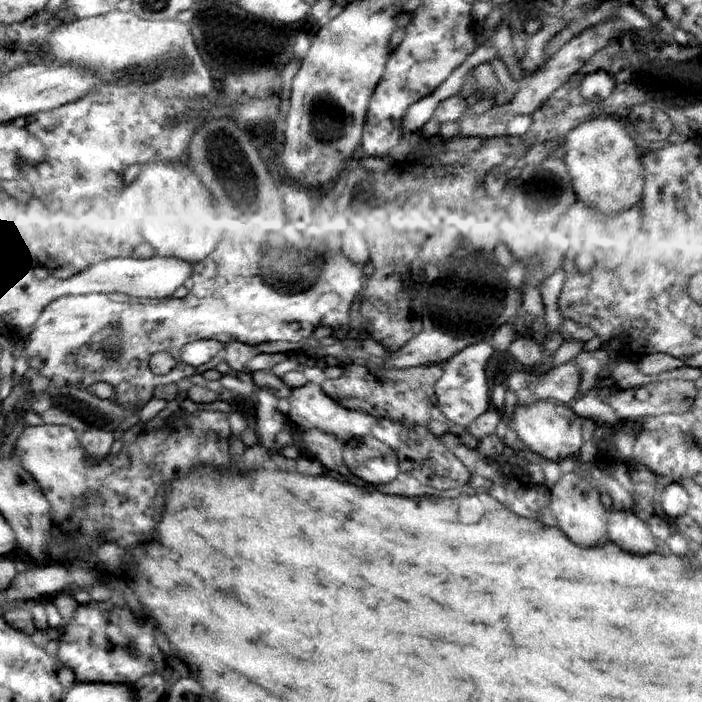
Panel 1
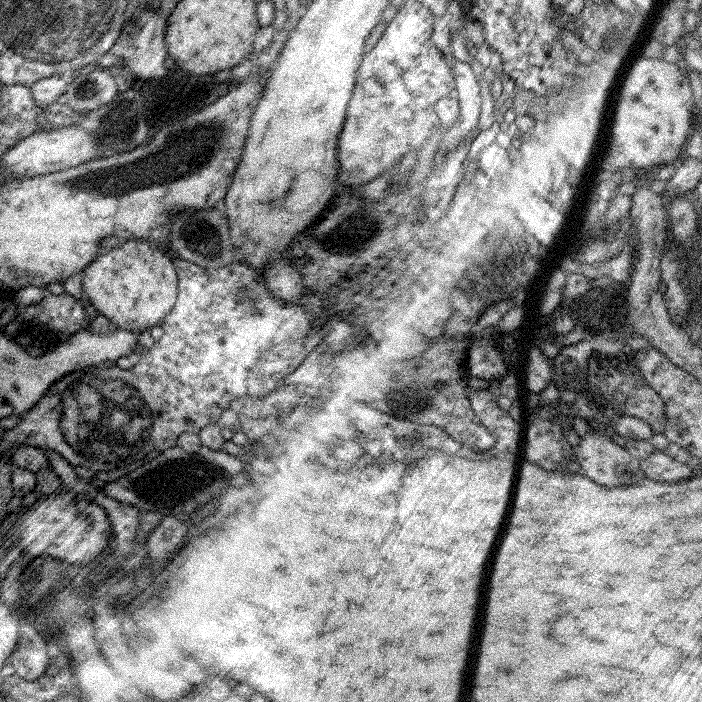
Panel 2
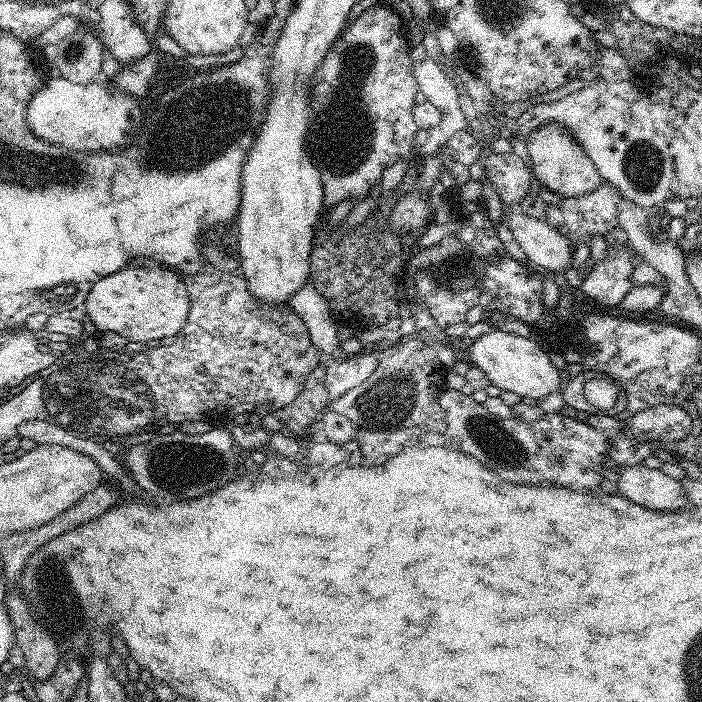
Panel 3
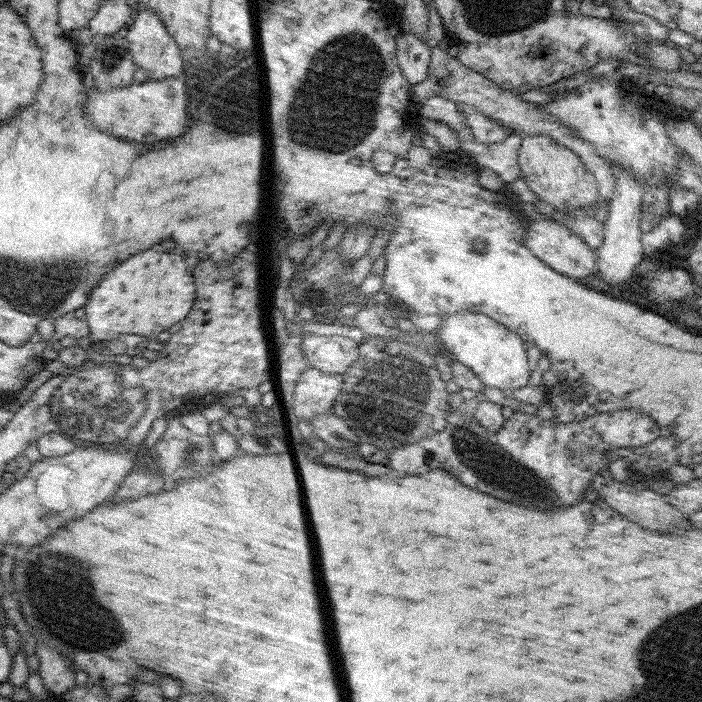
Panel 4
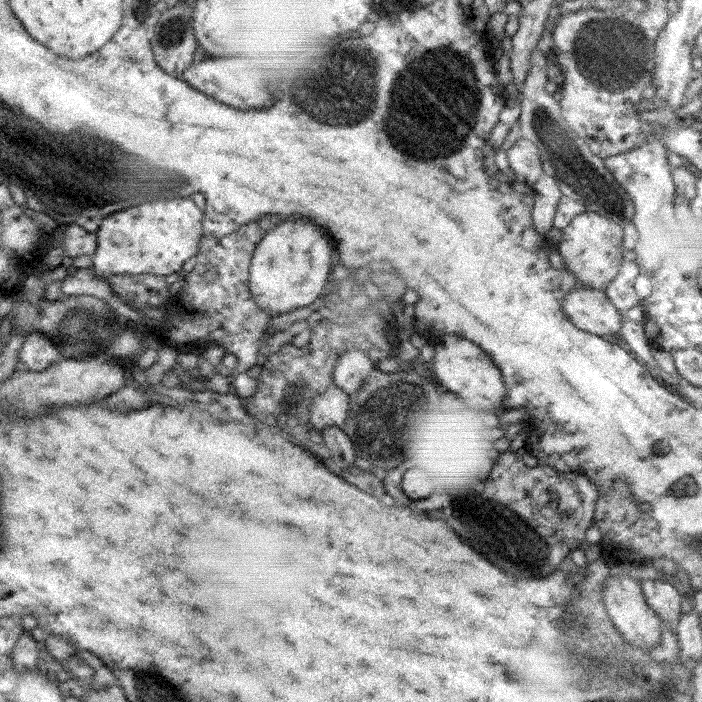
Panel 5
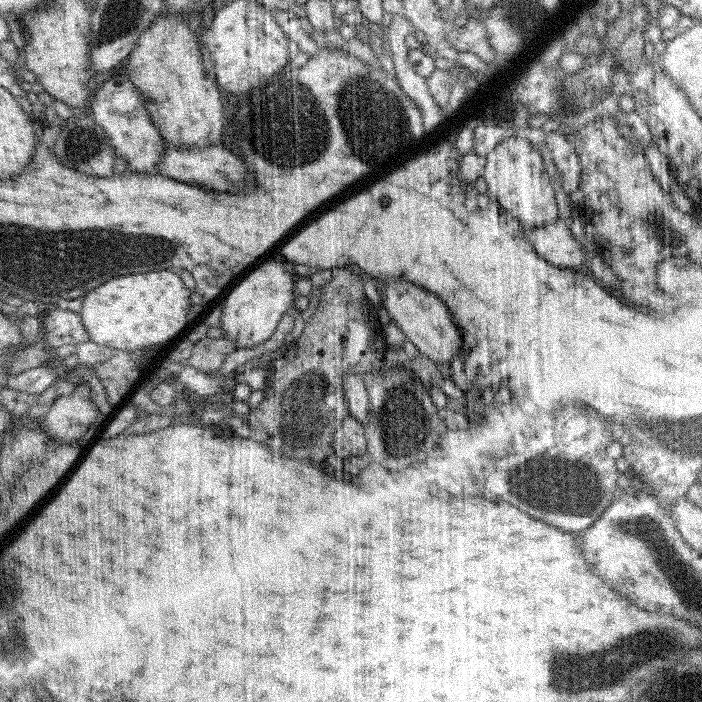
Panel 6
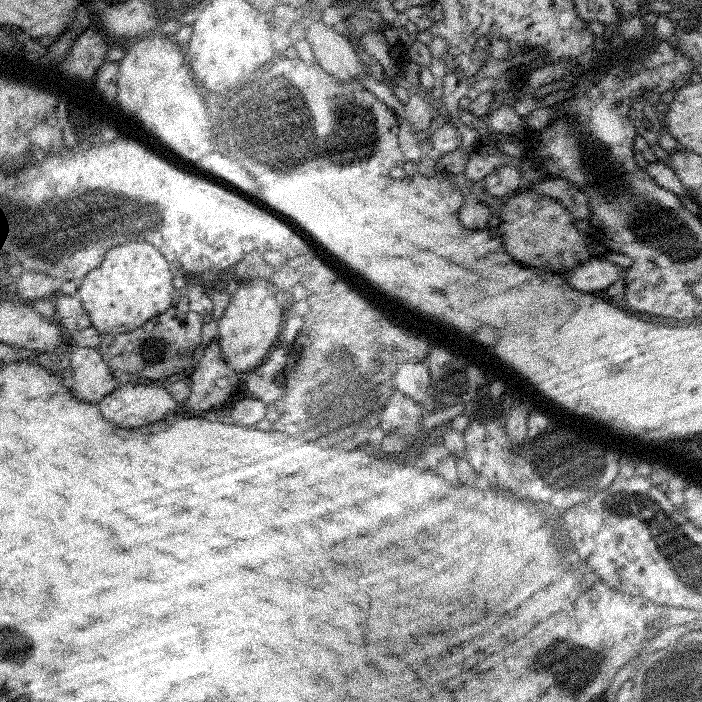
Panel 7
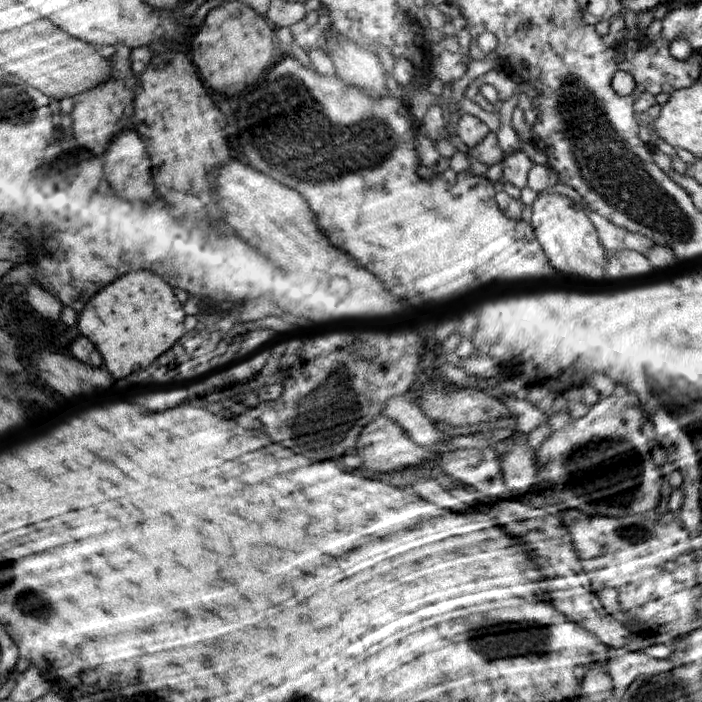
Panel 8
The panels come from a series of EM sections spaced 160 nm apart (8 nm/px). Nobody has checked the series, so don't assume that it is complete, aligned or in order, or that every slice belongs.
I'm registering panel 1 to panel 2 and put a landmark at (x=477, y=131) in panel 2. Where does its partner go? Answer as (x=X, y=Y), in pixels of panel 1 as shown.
(x=491, y=143)

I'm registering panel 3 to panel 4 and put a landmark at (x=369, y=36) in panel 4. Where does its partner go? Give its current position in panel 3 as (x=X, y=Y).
(x=372, y=45)

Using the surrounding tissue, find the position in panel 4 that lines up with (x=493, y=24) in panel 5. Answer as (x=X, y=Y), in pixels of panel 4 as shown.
(x=380, y=4)

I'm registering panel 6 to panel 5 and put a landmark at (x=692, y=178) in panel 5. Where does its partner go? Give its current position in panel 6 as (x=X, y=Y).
(x=598, y=51)

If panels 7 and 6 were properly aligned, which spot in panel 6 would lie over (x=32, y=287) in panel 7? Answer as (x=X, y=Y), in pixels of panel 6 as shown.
(x=32, y=302)

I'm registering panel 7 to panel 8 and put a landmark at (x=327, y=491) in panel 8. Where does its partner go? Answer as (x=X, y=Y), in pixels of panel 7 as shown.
(x=356, y=489)

